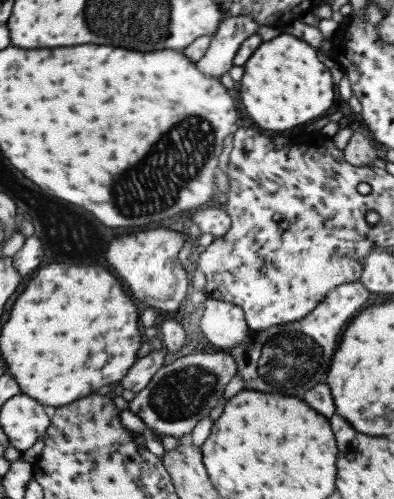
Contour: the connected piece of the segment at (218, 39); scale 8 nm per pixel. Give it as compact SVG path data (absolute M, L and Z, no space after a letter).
M232 16L219 22L218 29L211 35L208 48L196 62L204 76L218 78L232 68L232 56L245 38L256 32L257 22L249 16Z

